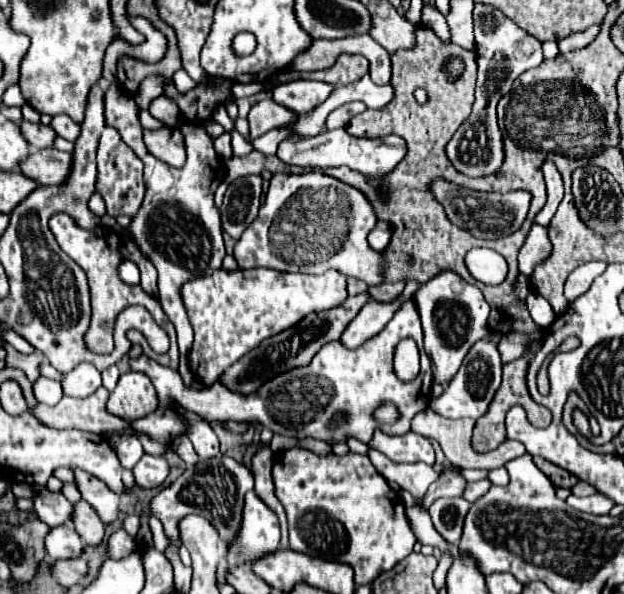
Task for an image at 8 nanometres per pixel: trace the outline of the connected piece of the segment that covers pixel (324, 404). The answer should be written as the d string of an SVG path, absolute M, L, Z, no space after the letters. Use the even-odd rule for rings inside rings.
M413 300L403 302L403 306L395 312L391 322L375 338L367 340L363 346L349 350L345 346L336 346L336 341L327 342L325 346L321 346L319 354L313 356L309 366L299 366L297 370L289 370L285 374L277 374L277 378L269 378L269 382L261 384L261 390L257 390L257 394L237 394L235 390L221 386L221 380L217 380L213 386L205 390L187 388L177 370L169 370L169 366L161 366L145 354L141 354L139 358L129 358L127 364L129 370L143 372L151 378L161 402L177 400L183 408L199 414L207 422L215 422L221 418L253 420L275 434L285 434L295 438L317 438L327 444L345 442L351 436L367 444L375 432L375 420L371 412L375 410L373 406L377 402L391 400L401 408L401 420L397 424L379 426L389 436L401 436L409 432L413 416L425 410L429 404L433 380L431 380L431 360L425 358L425 354L421 358L419 378L411 382L395 380L393 350L397 342L403 338L413 338L423 354L423 330ZM337 410L349 414L349 424L339 428L329 428L327 422L331 414Z

